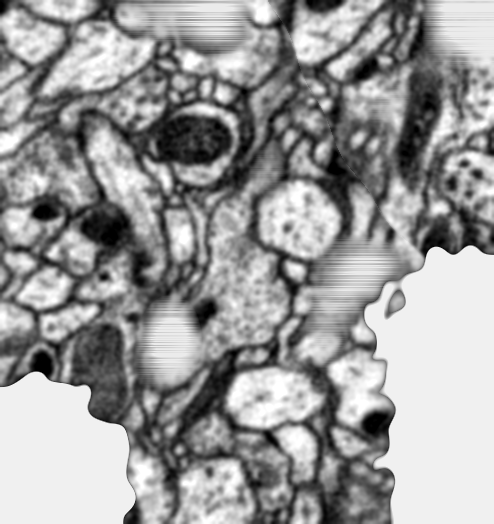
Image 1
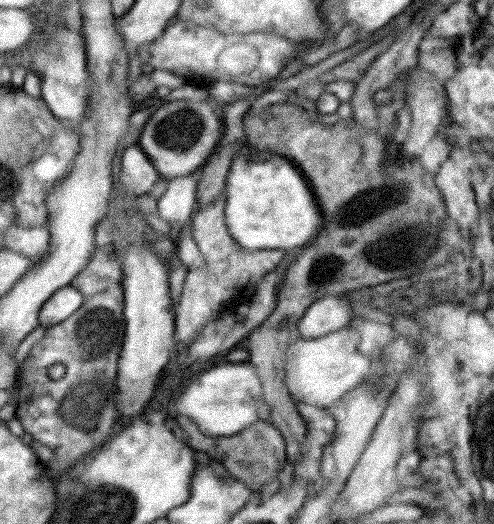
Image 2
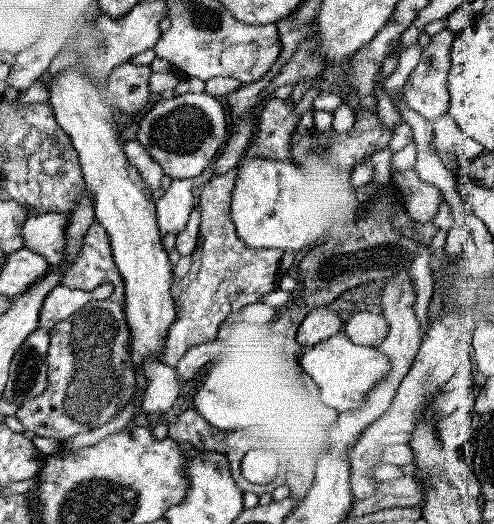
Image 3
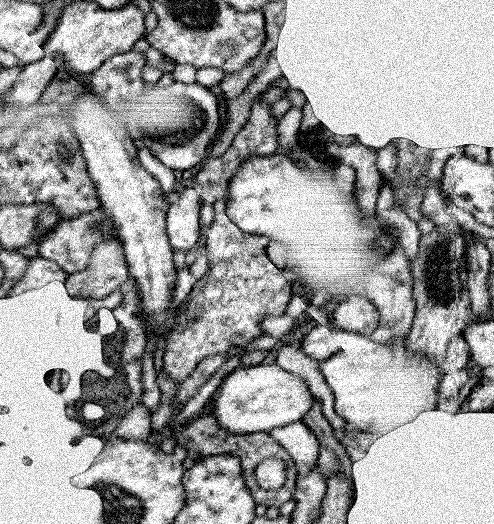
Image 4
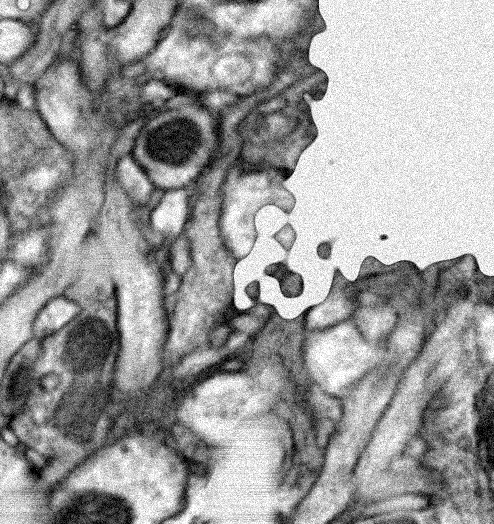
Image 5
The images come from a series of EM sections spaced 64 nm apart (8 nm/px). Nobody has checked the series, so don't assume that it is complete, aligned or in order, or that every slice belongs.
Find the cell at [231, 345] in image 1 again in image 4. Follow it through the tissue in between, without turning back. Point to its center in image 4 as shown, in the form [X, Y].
[245, 285]

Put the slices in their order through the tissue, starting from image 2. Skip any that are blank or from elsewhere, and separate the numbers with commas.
2, 5, 3, 4, 1

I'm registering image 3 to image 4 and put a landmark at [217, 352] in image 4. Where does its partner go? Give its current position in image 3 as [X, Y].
[207, 343]

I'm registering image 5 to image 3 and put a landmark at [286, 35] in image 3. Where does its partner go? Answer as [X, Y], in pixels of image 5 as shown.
[279, 46]

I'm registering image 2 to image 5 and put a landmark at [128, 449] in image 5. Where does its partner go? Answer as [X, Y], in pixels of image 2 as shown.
[135, 438]

